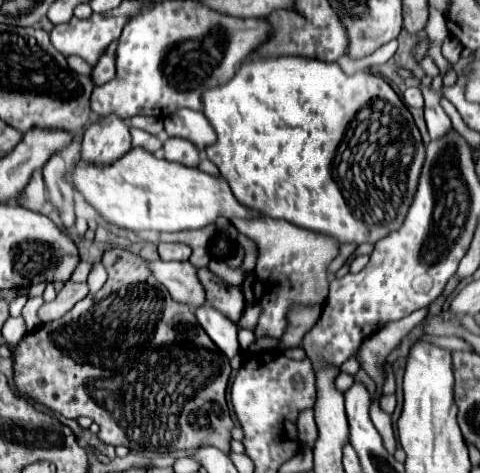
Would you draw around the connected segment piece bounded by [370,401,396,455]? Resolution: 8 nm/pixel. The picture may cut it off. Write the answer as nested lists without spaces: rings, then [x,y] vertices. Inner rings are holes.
[[[372,401],[370,417],[372,417],[372,423],[374,423],[374,427],[378,429],[382,441],[384,441],[386,451],[388,451],[390,455],[394,455],[394,451],[396,451],[396,439],[394,439],[394,431],[392,431],[390,415],[388,415],[388,413],[382,413],[382,409],[378,407],[378,401]]]

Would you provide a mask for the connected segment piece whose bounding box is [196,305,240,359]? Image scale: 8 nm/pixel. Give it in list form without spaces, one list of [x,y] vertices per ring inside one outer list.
[[[202,305],[196,309],[196,317],[202,325],[202,329],[208,333],[208,337],[218,345],[218,349],[228,357],[232,359],[234,355],[238,355],[240,351],[240,345],[238,345],[238,339],[236,339],[236,333],[238,333],[238,325],[228,321],[220,311],[208,307],[208,305]]]

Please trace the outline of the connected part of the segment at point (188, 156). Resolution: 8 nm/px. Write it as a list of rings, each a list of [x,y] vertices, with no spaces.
[[[170,137],[170,139],[164,141],[164,159],[186,165],[186,167],[198,167],[200,153],[190,141]]]

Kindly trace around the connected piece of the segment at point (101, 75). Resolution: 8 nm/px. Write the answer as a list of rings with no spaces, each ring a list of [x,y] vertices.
[[[118,40],[113,41],[107,48],[106,53],[101,56],[98,64],[91,73],[92,80],[96,86],[103,85],[114,78],[116,74],[115,51],[118,46]]]

